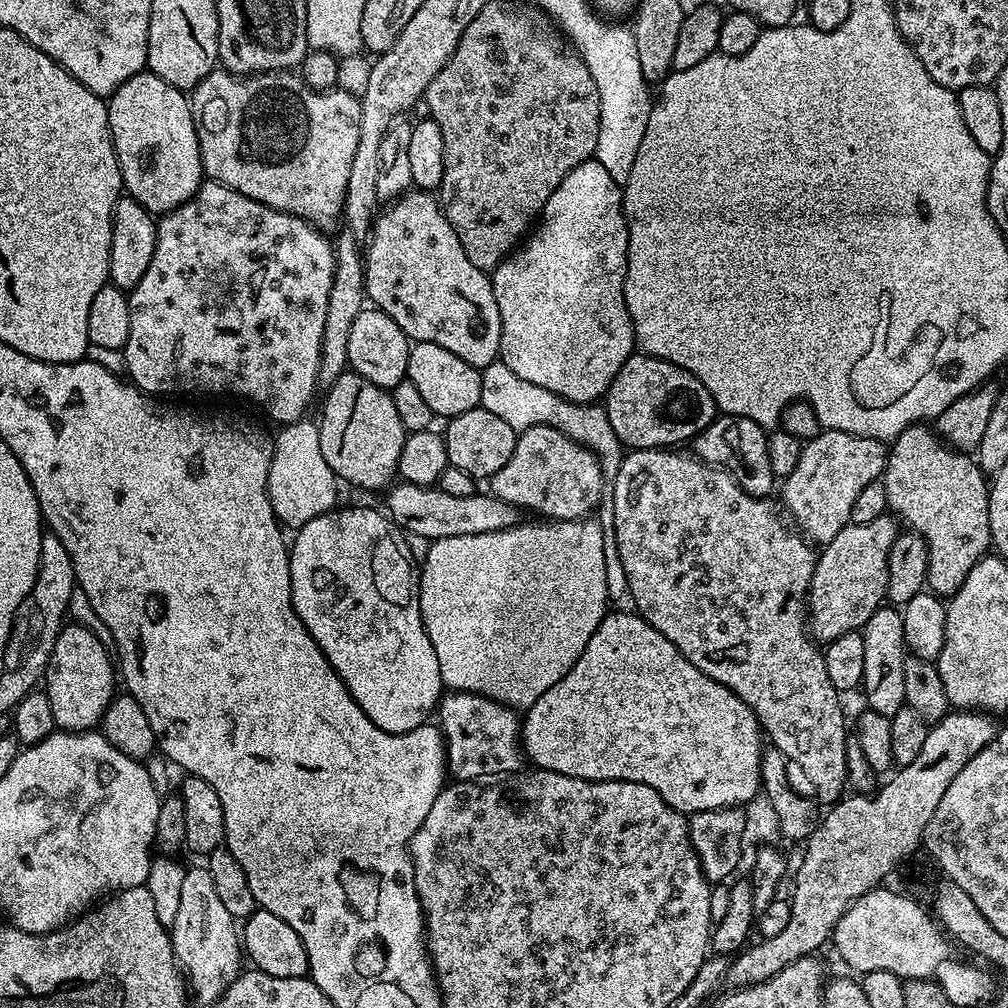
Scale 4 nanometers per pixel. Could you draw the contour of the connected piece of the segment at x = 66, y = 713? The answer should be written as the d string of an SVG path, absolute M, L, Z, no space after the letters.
M65 623L54 642L42 684L50 700L57 729L65 732L95 729L118 688L118 676L114 671L109 645L96 638L90 629L80 623Z

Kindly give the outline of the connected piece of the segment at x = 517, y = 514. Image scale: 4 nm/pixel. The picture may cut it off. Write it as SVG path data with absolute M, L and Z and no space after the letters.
M396 482L387 489L387 515L393 524L404 532L422 534L430 541L458 538L458 534L490 534L511 528L522 520L521 509L510 502L502 502L491 494L477 494L461 498L446 494L438 486L423 488L417 484Z

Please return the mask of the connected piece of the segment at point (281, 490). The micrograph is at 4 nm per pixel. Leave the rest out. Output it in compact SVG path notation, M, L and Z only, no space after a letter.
M305 418L283 425L273 437L270 472L267 474L268 497L276 519L285 527L295 530L337 505L338 477L322 457L319 425Z

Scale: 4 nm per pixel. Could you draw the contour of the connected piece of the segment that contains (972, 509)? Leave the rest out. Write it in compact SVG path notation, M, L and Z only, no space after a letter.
M921 422L911 424L891 441L882 479L888 512L905 529L924 537L928 547L927 587L941 598L951 598L966 574L992 548L986 473L971 455L947 447L927 423Z

